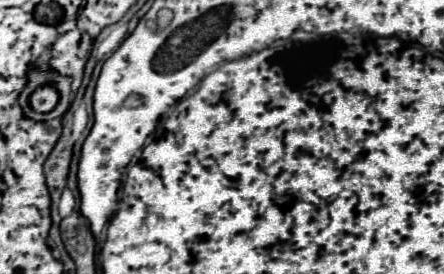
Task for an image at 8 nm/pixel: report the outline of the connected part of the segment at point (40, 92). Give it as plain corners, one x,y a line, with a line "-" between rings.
45,86
32,93
29,104
38,113
48,113
56,107
59,100
59,92
52,86

